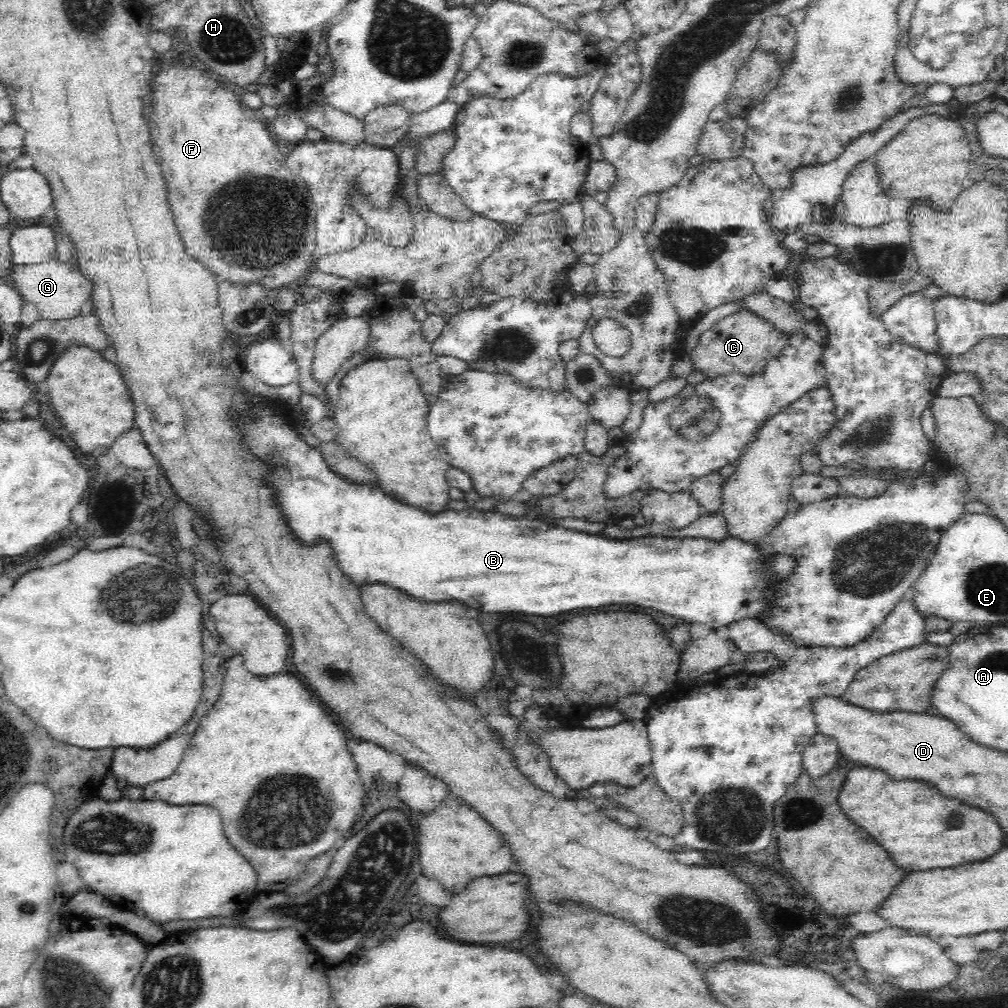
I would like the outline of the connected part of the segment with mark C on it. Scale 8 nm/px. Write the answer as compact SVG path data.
M746 310L720 318L714 325L713 329L702 334L700 344L690 354L693 370L706 373L710 379L733 373L760 374L768 361L778 356L790 340L788 333L778 331L773 324Z

